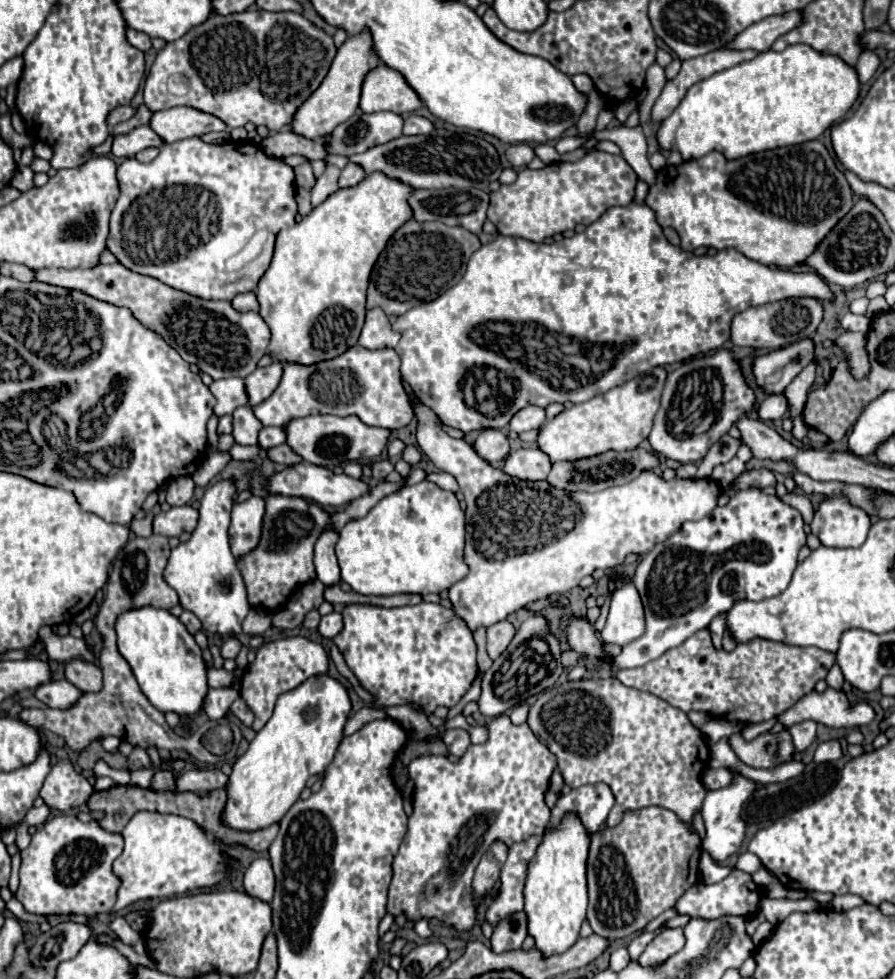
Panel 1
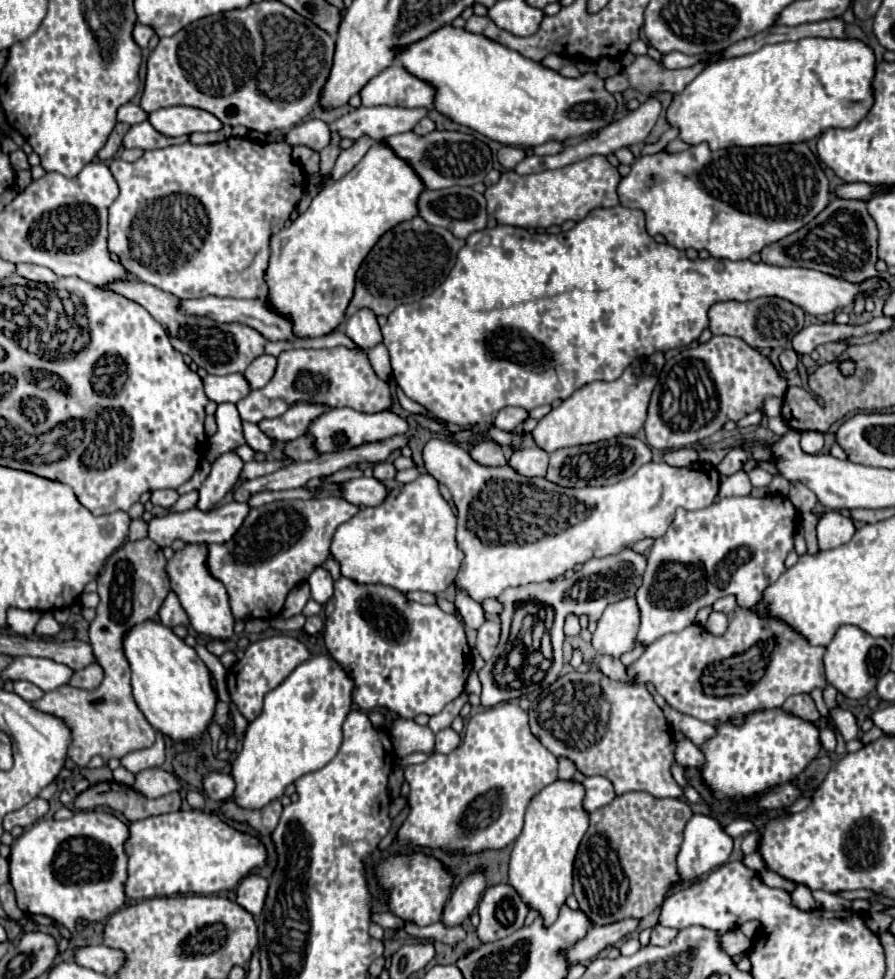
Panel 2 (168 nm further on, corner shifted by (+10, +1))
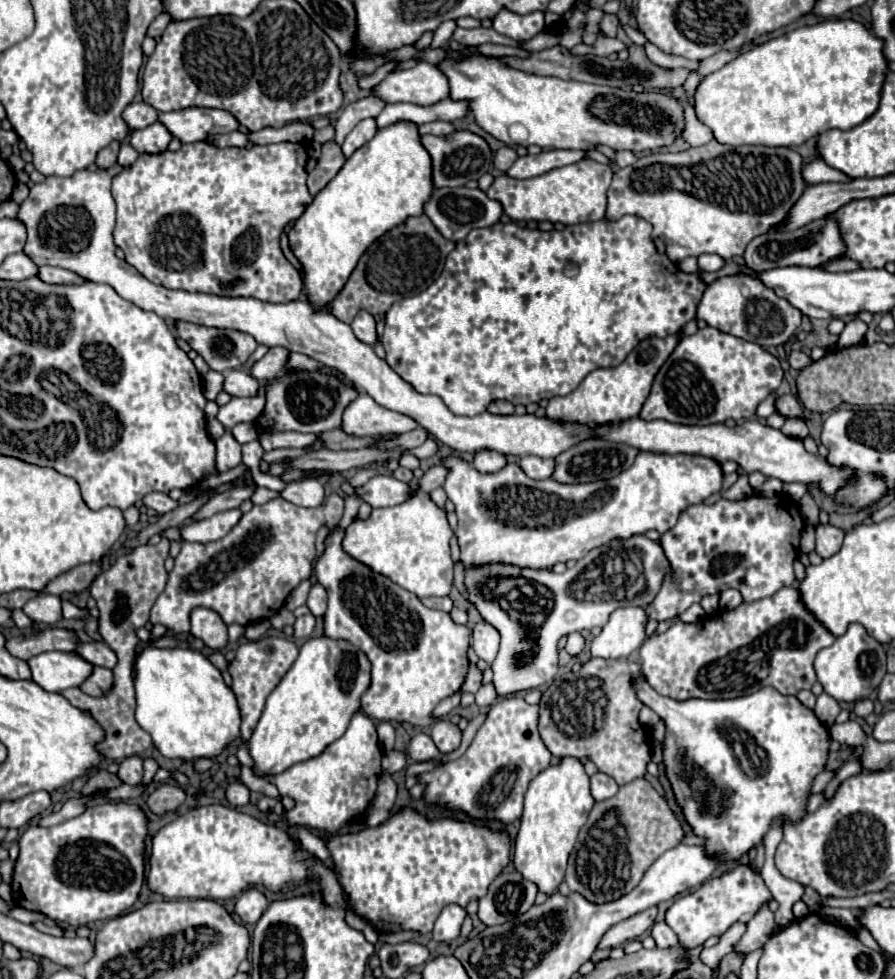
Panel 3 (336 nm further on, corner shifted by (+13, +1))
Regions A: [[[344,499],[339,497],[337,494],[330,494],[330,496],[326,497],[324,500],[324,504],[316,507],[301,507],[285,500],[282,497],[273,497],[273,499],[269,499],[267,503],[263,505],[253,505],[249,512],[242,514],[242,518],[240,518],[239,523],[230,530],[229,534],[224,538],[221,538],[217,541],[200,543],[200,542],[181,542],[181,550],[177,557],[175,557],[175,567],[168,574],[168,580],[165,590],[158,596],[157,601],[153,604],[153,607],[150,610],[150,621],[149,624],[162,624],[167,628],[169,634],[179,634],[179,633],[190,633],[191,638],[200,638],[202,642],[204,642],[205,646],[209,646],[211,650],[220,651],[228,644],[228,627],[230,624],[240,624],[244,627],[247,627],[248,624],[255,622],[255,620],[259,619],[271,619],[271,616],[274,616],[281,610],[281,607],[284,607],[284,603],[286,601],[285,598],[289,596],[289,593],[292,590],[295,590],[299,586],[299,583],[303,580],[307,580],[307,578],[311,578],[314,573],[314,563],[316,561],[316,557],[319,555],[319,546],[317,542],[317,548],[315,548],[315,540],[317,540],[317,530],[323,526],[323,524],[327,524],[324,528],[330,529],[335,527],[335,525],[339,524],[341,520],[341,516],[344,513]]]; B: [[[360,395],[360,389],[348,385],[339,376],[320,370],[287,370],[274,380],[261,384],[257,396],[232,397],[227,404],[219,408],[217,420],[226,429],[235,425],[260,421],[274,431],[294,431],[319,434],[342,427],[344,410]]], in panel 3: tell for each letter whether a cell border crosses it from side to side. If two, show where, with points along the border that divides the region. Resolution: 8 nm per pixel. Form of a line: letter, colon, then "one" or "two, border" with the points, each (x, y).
A: two, border (228, 626), (212, 609), (195, 607), (189, 615), (190, 632)
B: two, border (261, 385), (264, 389), (265, 403), (258, 417), (259, 419)

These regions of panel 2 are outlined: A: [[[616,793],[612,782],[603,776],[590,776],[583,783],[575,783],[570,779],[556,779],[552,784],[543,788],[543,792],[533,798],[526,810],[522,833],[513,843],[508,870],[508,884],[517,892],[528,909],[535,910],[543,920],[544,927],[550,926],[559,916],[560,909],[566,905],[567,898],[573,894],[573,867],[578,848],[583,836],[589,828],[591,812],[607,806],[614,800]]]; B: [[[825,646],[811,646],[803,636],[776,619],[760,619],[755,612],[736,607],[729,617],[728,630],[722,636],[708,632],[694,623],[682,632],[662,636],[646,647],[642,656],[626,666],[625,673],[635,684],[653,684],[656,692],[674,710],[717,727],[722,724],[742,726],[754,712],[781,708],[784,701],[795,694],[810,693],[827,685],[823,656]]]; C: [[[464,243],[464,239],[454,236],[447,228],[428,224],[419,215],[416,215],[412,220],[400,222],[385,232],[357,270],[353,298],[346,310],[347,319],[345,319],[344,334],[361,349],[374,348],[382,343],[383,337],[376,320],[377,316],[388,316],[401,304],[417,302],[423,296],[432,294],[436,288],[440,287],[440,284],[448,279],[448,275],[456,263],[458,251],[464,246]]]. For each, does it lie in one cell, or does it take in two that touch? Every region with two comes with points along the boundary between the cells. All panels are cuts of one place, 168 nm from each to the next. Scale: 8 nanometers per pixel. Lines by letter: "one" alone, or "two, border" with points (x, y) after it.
A: two, border (582, 784), (581, 786), (584, 790), (582, 806), (588, 815)
B: one
C: two, border (347, 317), (361, 307), (367, 307), (376, 317)

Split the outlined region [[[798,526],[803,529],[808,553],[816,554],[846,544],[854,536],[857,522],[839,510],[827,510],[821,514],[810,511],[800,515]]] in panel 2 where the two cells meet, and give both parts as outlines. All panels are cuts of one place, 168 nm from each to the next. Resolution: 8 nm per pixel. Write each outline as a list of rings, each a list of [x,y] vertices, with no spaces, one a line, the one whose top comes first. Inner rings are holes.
[[[827,510],[819,514],[817,543],[819,551],[832,550],[852,539],[857,529],[857,522],[847,513],[839,510]]]
[[[813,511],[805,512],[805,514],[800,515],[798,519],[798,526],[799,528],[803,529],[803,534],[806,538],[806,544],[808,545],[807,551],[809,554],[816,554],[819,551],[816,530],[818,519],[819,514],[813,513]]]

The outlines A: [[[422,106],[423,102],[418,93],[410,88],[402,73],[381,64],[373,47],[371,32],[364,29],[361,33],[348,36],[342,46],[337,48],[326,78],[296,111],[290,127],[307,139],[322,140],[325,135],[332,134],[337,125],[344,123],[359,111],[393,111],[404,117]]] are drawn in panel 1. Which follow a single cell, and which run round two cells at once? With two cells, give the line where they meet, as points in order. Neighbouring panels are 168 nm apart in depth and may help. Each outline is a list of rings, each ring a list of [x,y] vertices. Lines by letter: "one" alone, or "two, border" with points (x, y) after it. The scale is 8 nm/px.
A: two, border (380, 65), (375, 66), (363, 78), (358, 103), (359, 110)

